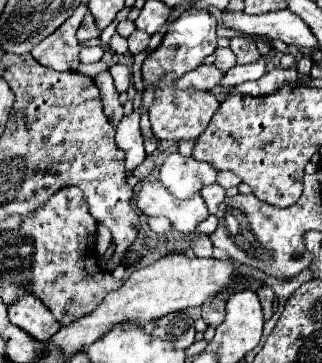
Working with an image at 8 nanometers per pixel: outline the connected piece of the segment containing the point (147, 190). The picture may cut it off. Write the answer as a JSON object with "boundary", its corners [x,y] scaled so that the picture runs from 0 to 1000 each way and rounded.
{"boundary":[[[450,496],[438,523],[419,534],[419,567],[457,595],[512,595],[537,612],[537,628],[562,645],[593,645],[618,612],[630,612],[649,584],[624,534],[587,551],[556,551],[531,540],[500,501]]]}

